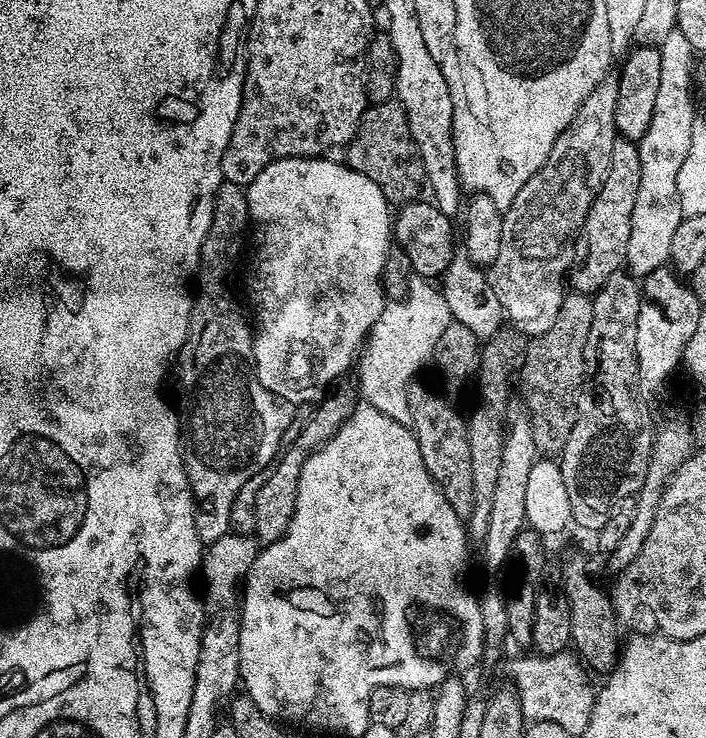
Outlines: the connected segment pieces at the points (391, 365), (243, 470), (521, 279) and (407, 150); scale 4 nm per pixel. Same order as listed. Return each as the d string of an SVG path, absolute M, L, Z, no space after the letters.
M413 275L411 279L408 293L401 300L385 303L358 356L360 392L364 395L361 397L382 410L386 418L405 425L410 421L408 386L417 379L416 371L431 361L434 346L438 346L438 338L442 338L442 330L453 321L443 291L423 276Z
M202 281L200 288L200 301L197 299L193 303L188 318L188 337L174 361L174 408L182 429L182 455L188 487L197 501L205 500L196 513L197 536L201 545L209 546L230 532L230 506L238 490L242 490L250 478L261 475L277 459L286 426L294 423L294 405L266 390L266 386L262 386L256 377L256 357L252 355L254 332L248 329L243 314L230 301L223 300L219 290L210 281Z
M608 74L598 82L598 86L594 86L594 90L590 90L568 129L561 132L554 142L546 162L533 174L530 182L526 182L526 186L518 190L518 198L514 198L514 202L503 209L502 247L498 250L494 265L496 277L491 277L490 287L502 306L507 323L525 338L546 334L546 330L550 330L550 326L554 326L558 318L558 310L566 294L566 281L574 263L576 238L586 222L591 204L602 190L603 180L610 167L611 150L618 137L614 116L618 86L617 77Z
M395 99L381 104L369 104L358 122L358 130L346 145L346 163L358 174L366 174L378 190L387 198L389 205L403 206L421 199L426 188L422 154L410 134L410 122L406 110Z

